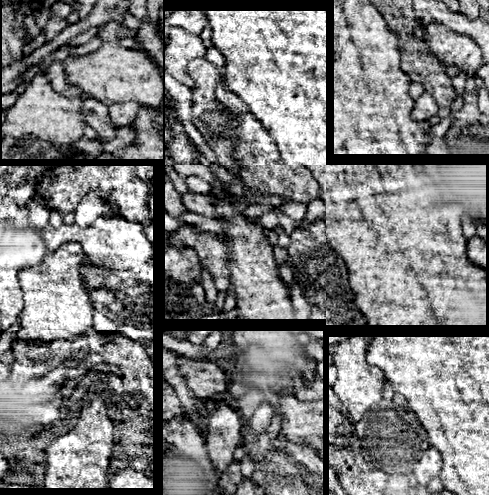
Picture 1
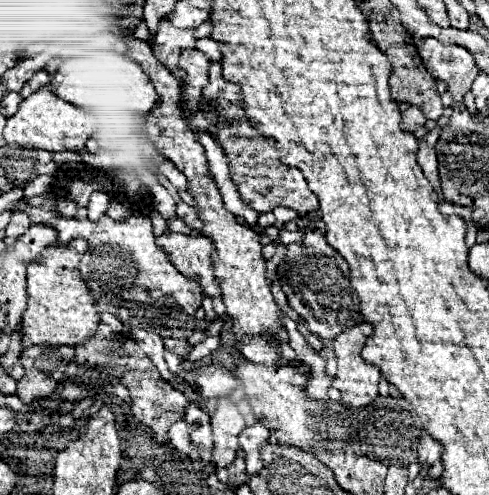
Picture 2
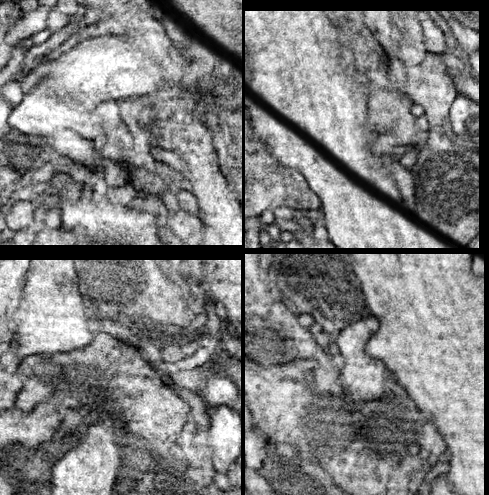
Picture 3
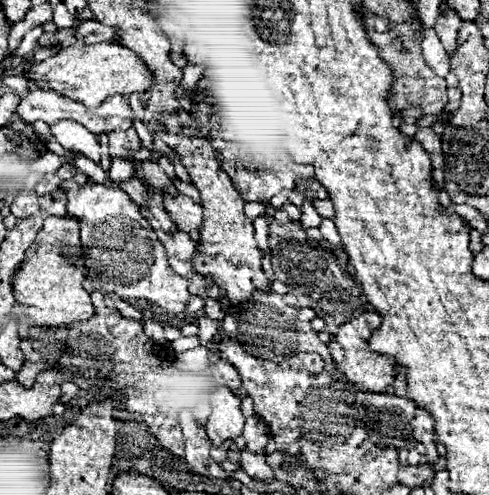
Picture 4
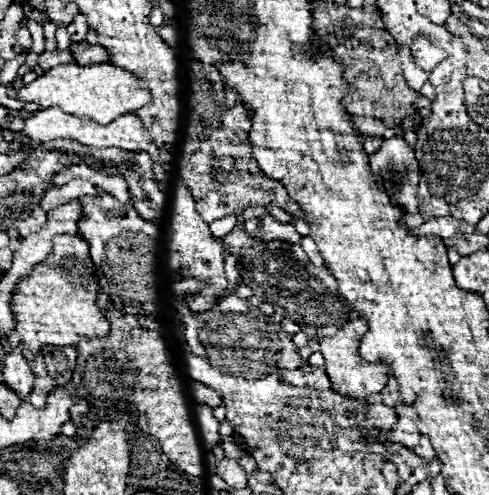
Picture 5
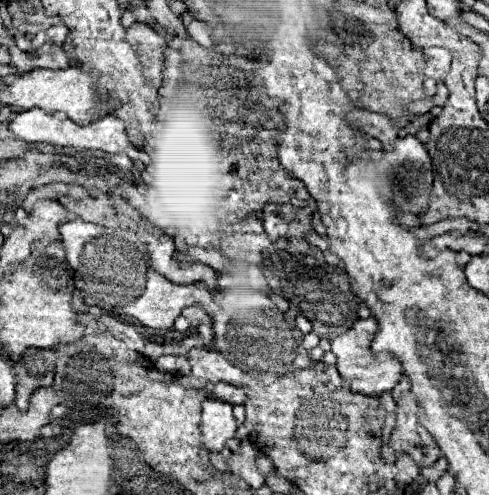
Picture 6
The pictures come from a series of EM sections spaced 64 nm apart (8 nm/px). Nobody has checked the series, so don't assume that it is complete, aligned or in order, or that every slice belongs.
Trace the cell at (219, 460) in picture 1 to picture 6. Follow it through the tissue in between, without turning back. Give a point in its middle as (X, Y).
(217, 424)

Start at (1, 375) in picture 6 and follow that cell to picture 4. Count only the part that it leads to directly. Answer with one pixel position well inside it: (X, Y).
(7, 348)

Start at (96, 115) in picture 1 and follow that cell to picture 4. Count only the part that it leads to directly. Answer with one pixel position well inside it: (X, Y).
(123, 144)

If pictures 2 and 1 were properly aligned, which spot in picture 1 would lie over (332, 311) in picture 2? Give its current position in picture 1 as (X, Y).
(329, 306)

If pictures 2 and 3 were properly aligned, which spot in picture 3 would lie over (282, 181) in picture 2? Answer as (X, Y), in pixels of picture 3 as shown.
(282, 180)

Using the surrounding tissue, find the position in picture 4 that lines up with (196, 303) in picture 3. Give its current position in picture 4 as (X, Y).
(200, 283)

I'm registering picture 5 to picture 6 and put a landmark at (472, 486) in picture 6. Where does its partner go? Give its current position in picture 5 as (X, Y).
(467, 486)

